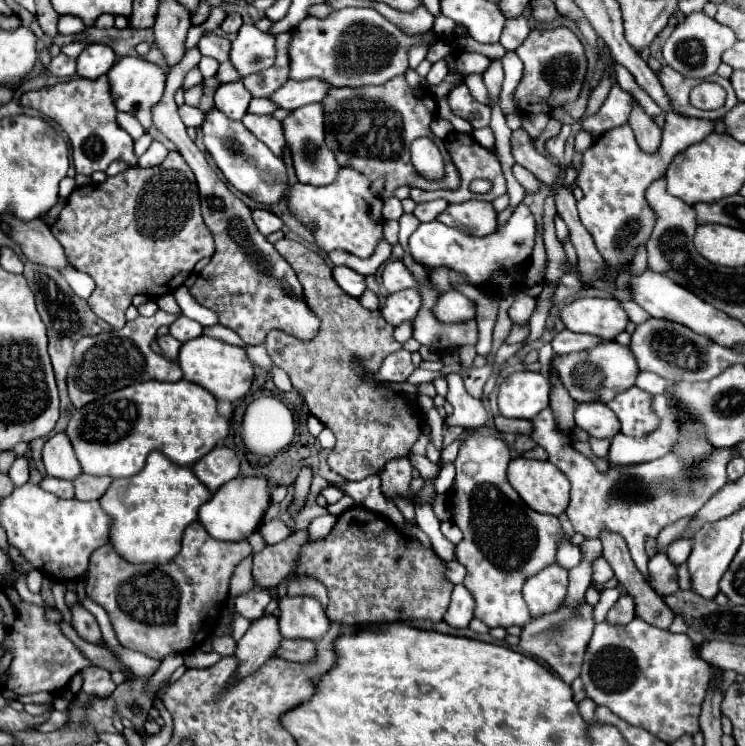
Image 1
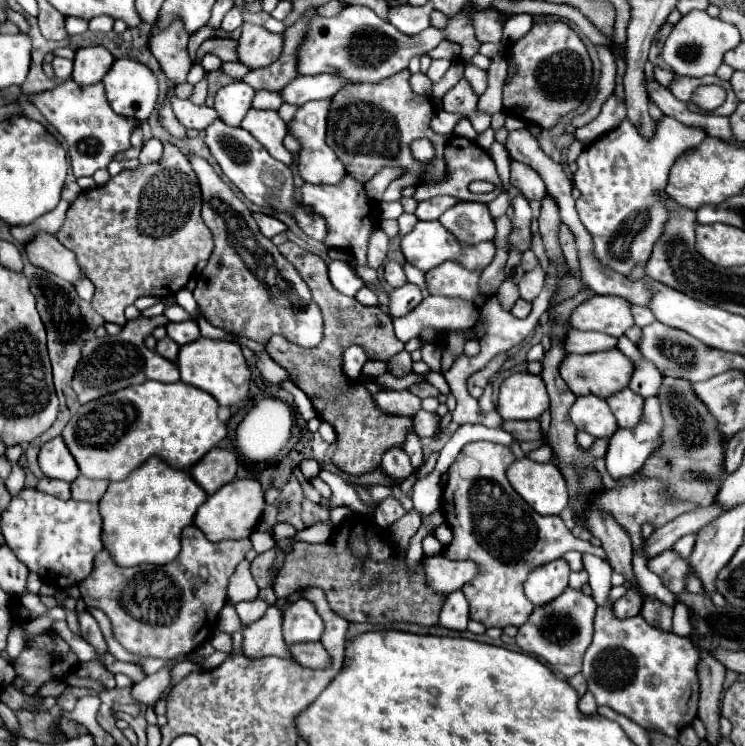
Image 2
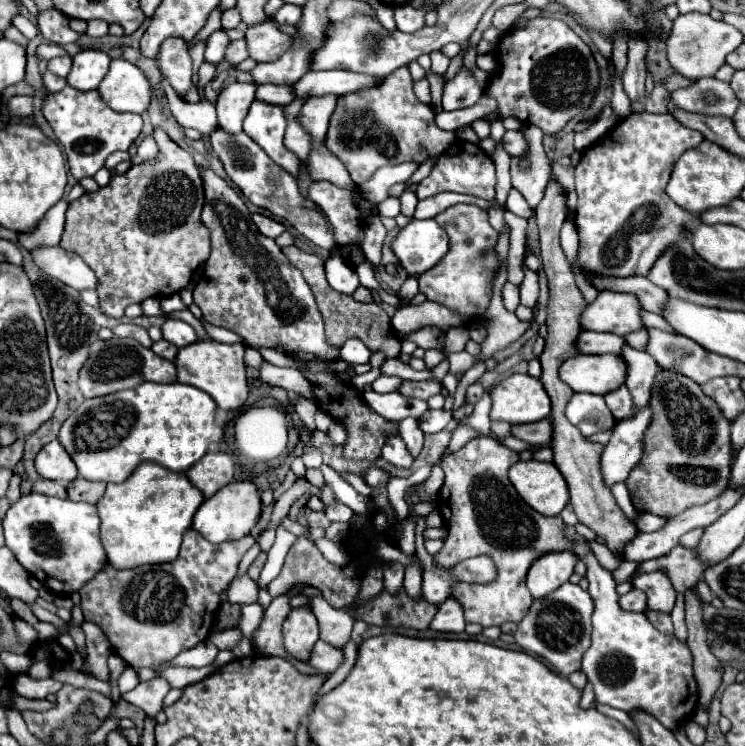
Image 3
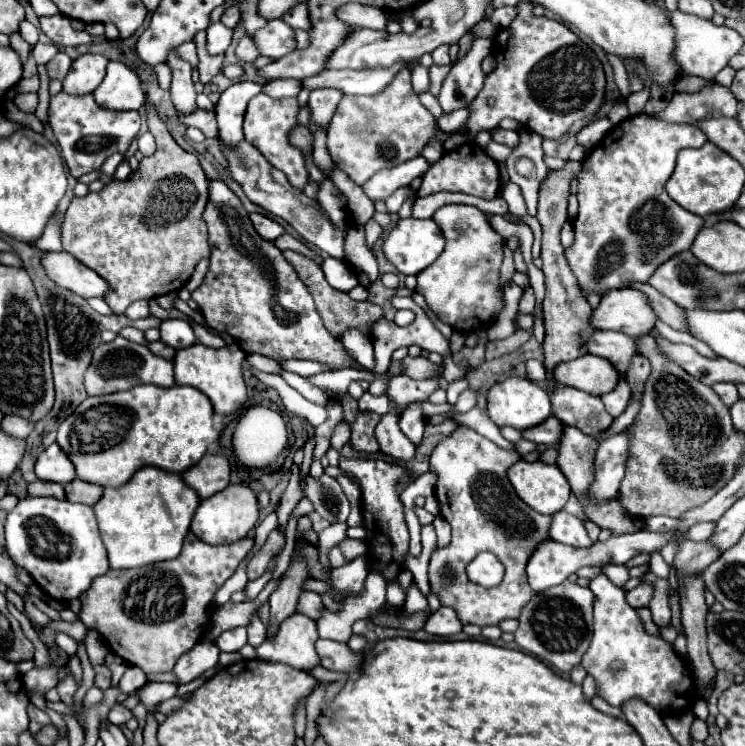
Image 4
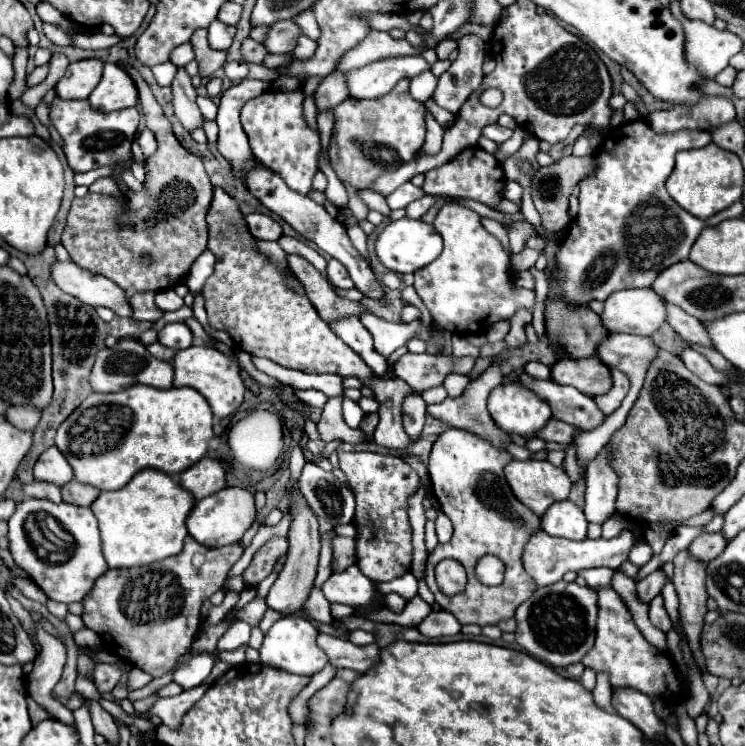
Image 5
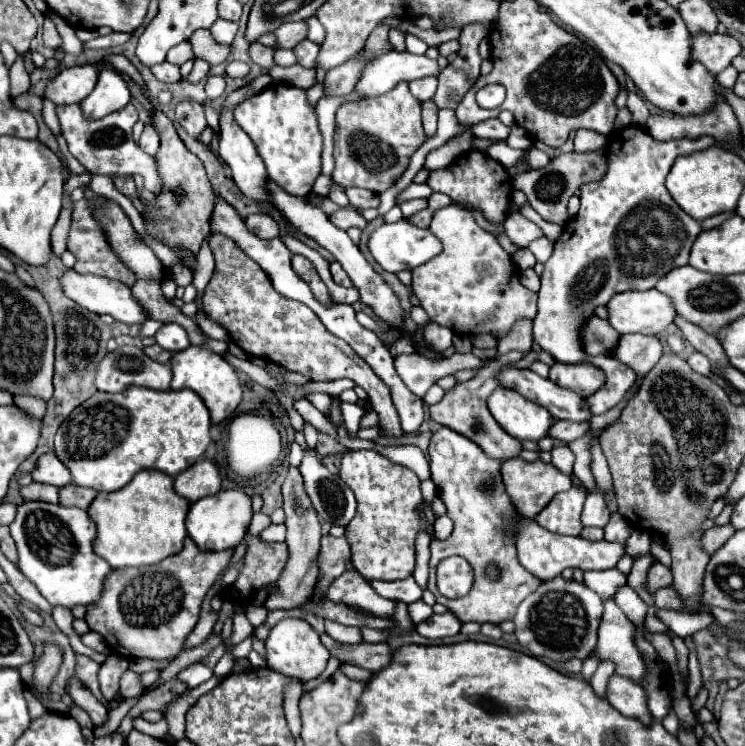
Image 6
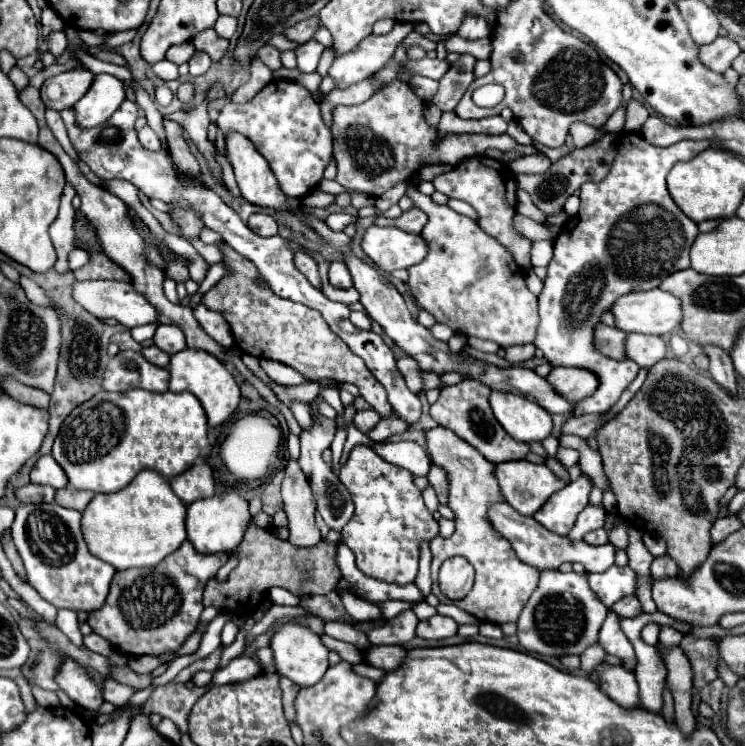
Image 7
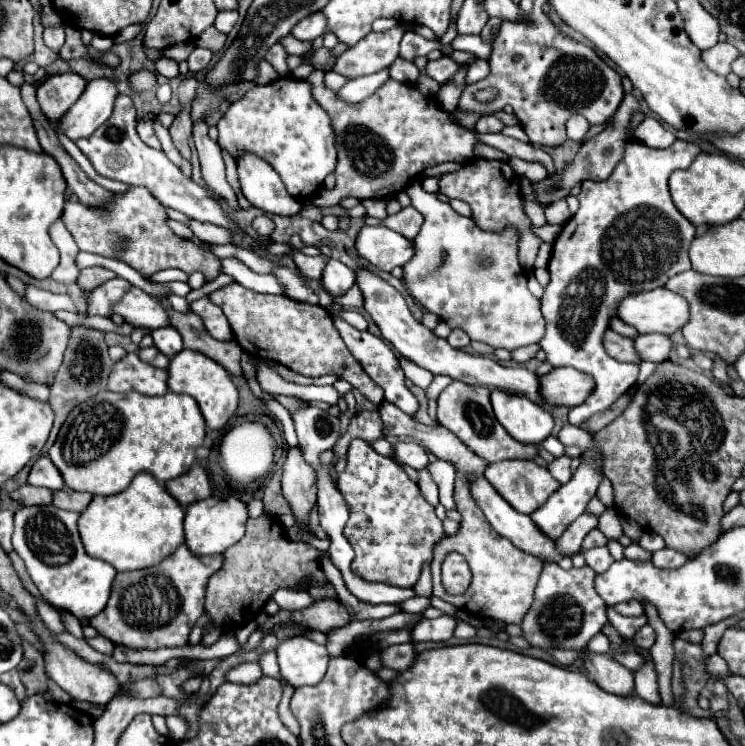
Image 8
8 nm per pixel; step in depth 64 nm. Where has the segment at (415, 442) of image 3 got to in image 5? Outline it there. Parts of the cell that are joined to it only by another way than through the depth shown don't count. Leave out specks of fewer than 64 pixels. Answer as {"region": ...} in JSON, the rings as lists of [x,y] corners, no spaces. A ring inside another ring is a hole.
{"region":[[[404,396],[404,412],[402,412],[402,418],[404,418],[404,430],[406,434],[416,440],[422,432],[422,426],[424,426],[424,416],[426,416],[426,404],[422,400],[422,396]]]}

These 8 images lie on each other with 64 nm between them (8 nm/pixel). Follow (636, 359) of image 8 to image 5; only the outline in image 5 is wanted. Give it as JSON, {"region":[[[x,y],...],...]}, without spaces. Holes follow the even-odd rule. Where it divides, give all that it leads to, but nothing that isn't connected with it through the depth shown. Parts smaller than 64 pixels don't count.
{"region":[[[558,298],[548,304],[548,336],[562,344],[570,358],[596,356],[600,340],[608,334],[602,320],[590,308],[570,308]]]}

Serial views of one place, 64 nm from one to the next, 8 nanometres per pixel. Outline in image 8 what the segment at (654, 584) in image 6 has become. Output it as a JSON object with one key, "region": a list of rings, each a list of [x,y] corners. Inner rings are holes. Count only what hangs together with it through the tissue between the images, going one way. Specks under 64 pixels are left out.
{"region":[[[662,548],[652,554],[652,562],[658,568],[680,568],[688,562],[688,556],[684,552],[676,552],[674,548]]]}

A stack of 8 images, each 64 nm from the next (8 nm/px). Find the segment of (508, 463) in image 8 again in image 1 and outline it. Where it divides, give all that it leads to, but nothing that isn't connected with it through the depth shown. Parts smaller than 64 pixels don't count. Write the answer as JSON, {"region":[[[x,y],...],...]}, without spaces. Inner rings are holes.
{"region":[[[524,456],[514,458],[508,464],[508,482],[512,488],[520,494],[520,498],[536,512],[540,514],[554,514],[560,516],[568,502],[570,502],[570,482],[568,478],[550,462],[538,462],[538,460],[528,460]]]}

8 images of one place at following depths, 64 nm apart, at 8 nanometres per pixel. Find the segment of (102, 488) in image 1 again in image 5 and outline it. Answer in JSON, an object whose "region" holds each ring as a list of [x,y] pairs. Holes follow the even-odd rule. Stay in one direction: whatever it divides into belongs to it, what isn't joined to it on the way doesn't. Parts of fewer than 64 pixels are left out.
{"region":[[[70,480],[68,484],[62,486],[62,500],[68,504],[76,504],[76,506],[90,506],[96,498],[98,498],[100,490],[80,484],[76,480]]]}

